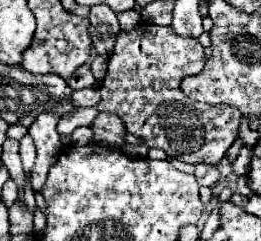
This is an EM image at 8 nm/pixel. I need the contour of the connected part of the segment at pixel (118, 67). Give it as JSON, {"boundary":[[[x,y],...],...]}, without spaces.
{"boundary":[[[140,22],[132,32],[120,32],[120,34],[118,34],[114,52],[112,52],[112,56],[108,58],[108,72],[106,72],[106,76],[104,76],[104,80],[102,80],[102,84],[100,84],[100,96],[102,96],[102,100],[98,102],[96,108],[98,108],[100,112],[116,114],[116,116],[122,120],[124,128],[126,128],[130,134],[142,138],[142,140],[146,142],[146,146],[150,146],[150,148],[162,148],[168,156],[172,156],[172,158],[176,158],[176,160],[182,160],[182,162],[188,162],[188,164],[212,164],[212,166],[216,166],[216,164],[222,160],[222,156],[226,154],[226,150],[232,146],[232,142],[238,138],[240,112],[238,112],[238,108],[228,106],[228,104],[202,104],[202,102],[194,102],[194,100],[190,100],[190,98],[180,90],[178,84],[182,82],[182,78],[192,76],[192,74],[198,74],[202,68],[204,68],[204,48],[200,46],[200,42],[198,42],[196,38],[182,38],[182,36],[178,36],[170,26],[156,26],[156,24],[150,24],[150,22]]]}

